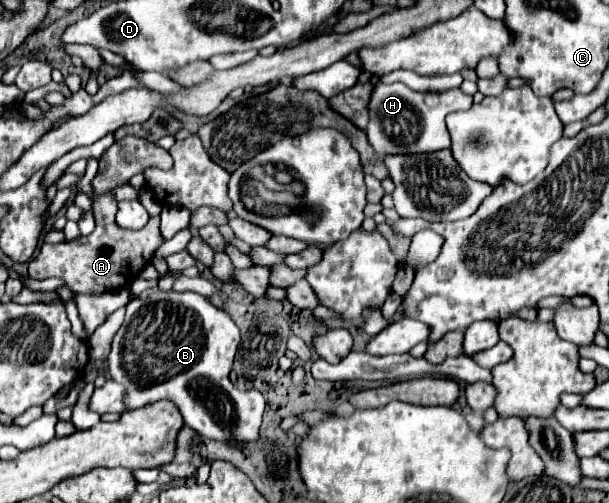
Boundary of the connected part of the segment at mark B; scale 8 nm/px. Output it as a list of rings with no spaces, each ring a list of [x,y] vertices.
[[[166,291],[160,295],[160,301],[142,301],[134,297],[126,305],[126,319],[118,329],[112,353],[108,357],[108,371],[112,381],[124,385],[124,405],[126,409],[138,409],[154,401],[174,401],[178,411],[184,417],[184,423],[192,427],[196,433],[218,439],[218,441],[256,441],[258,429],[262,423],[262,413],[266,407],[264,395],[262,397],[232,397],[234,387],[228,379],[232,369],[238,345],[240,345],[240,329],[232,321],[232,317],[224,311],[214,307],[206,297],[198,293],[178,293]]]

